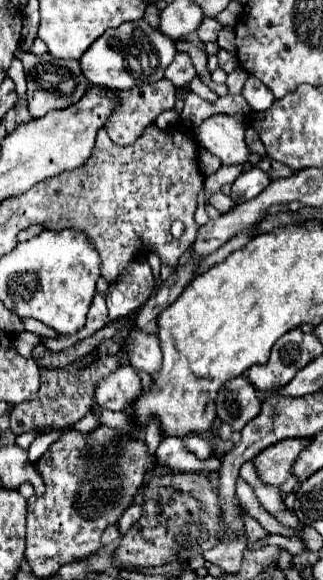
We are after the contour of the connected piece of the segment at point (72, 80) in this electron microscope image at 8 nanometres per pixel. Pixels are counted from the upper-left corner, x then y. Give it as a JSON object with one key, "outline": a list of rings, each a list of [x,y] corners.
{"outline":[[[20,49],[16,51],[16,57],[20,57],[20,61],[24,63],[24,71],[26,71],[26,79],[28,79],[28,111],[34,119],[44,117],[52,109],[66,109],[66,107],[78,103],[80,97],[88,89],[88,81],[80,71],[78,61],[56,59],[50,53],[46,53],[46,55],[24,53]]]}

